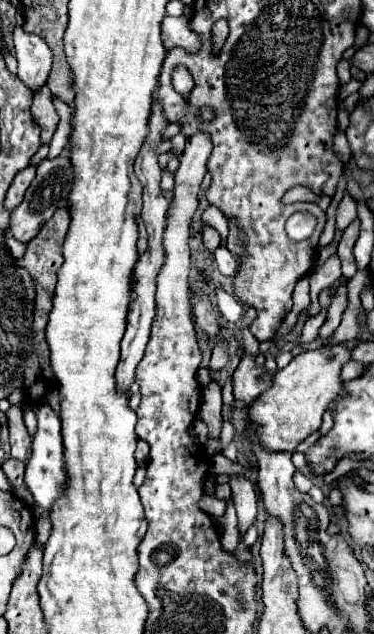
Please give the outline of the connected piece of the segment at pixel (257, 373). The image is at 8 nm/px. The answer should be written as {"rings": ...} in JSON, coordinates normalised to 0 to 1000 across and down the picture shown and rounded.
{"rings":[[[650,562],[628,590],[623,590],[623,621],[628,631],[650,631],[660,640],[725,609],[730,593],[709,587],[709,580],[682,580],[676,562]]]}

